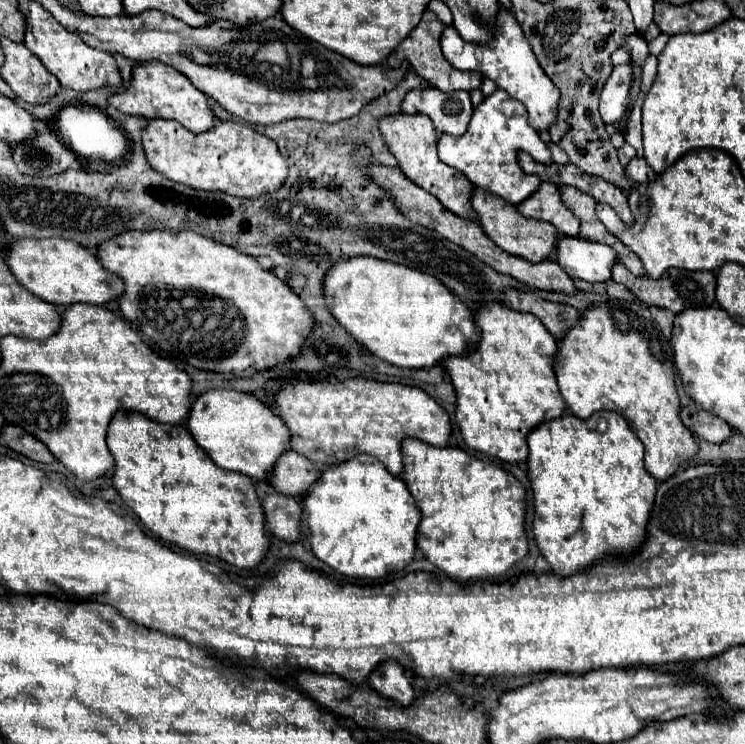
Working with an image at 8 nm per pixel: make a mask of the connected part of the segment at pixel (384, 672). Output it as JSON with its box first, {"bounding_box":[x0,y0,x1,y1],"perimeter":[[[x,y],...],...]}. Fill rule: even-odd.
{"bounding_box":[369,662,415,706],"perimeter":[[[387,662],[387,666],[377,666],[369,682],[383,698],[391,698],[401,706],[409,706],[415,700],[411,682],[403,666],[395,666],[395,662]]]}

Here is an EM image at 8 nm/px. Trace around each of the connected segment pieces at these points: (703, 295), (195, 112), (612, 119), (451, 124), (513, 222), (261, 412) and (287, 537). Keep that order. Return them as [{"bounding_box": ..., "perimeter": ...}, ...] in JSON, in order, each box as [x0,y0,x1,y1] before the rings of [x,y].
[{"bounding_box":[613,262,715,314],"perimeter":[[[619,262],[613,268],[613,280],[619,284],[627,284],[631,292],[635,292],[633,296],[637,296],[641,302],[649,304],[649,306],[659,306],[659,308],[667,308],[675,314],[687,310],[687,308],[707,308],[707,306],[715,306],[715,274],[713,272],[689,272],[689,270],[677,270],[671,268],[667,270],[659,280],[653,280],[649,276],[639,276],[633,278],[631,272]]]},{"bounding_box":[109,60,217,134],"perimeter":[[[155,60],[137,64],[133,70],[131,86],[125,92],[111,96],[109,104],[115,106],[117,110],[121,110],[123,114],[143,116],[147,120],[153,120],[153,118],[175,120],[175,122],[183,124],[187,130],[191,130],[193,134],[207,132],[217,122],[215,114],[209,106],[209,98],[201,90],[197,90],[185,74],[179,74],[179,70],[175,70],[173,66],[167,66],[167,64],[155,62]]]},{"bounding_box":[599,64,631,126],"perimeter":[[[631,64],[615,66],[613,74],[605,82],[601,92],[599,112],[605,124],[617,126],[629,114],[629,92],[631,92]]]},{"bounding_box":[401,86,473,136],"perimeter":[[[431,86],[425,90],[411,90],[405,96],[401,110],[405,114],[427,114],[439,134],[461,136],[469,126],[473,104],[469,92],[441,92]]]},{"bounding_box":[471,188,559,262],"perimeter":[[[475,188],[473,190],[473,196],[471,196],[471,202],[473,202],[473,208],[477,210],[479,214],[479,224],[481,228],[487,232],[487,236],[493,238],[493,242],[515,254],[515,256],[523,256],[527,258],[529,262],[543,262],[547,260],[553,250],[555,250],[555,242],[559,242],[559,232],[555,230],[553,224],[549,222],[539,222],[539,220],[531,220],[531,218],[525,218],[517,208],[513,208],[509,202],[505,202],[503,198],[483,190],[483,188]]]},{"bounding_box":[187,388,289,482],"perimeter":[[[219,388],[199,396],[193,402],[187,428],[219,468],[239,472],[255,482],[267,482],[279,456],[289,450],[289,430],[285,422],[261,400],[237,390]]]},{"bounding_box":[263,492,301,544],"perimeter":[[[279,492],[267,494],[263,498],[263,510],[267,516],[267,524],[273,536],[295,544],[301,540],[299,522],[301,522],[301,504],[297,498],[283,496]]]}]

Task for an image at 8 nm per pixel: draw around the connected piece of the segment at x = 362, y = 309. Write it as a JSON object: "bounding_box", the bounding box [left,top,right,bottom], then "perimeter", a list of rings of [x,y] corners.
{"bounding_box":[325,256,479,368],"perimeter":[[[355,256],[355,258],[343,258],[339,260],[327,274],[325,274],[325,302],[329,312],[337,318],[337,322],[355,338],[359,340],[371,354],[375,354],[377,358],[401,366],[401,368],[431,368],[435,364],[439,364],[443,358],[447,356],[463,356],[471,350],[475,350],[475,346],[479,344],[479,326],[475,326],[475,318],[473,312],[467,304],[463,304],[459,298],[455,298],[455,294],[451,290],[447,290],[447,286],[443,282],[439,282],[435,276],[429,276],[425,272],[419,272],[415,268],[409,266],[401,266],[401,264],[393,264],[393,262],[385,262],[385,260],[377,260],[371,256]]]}

